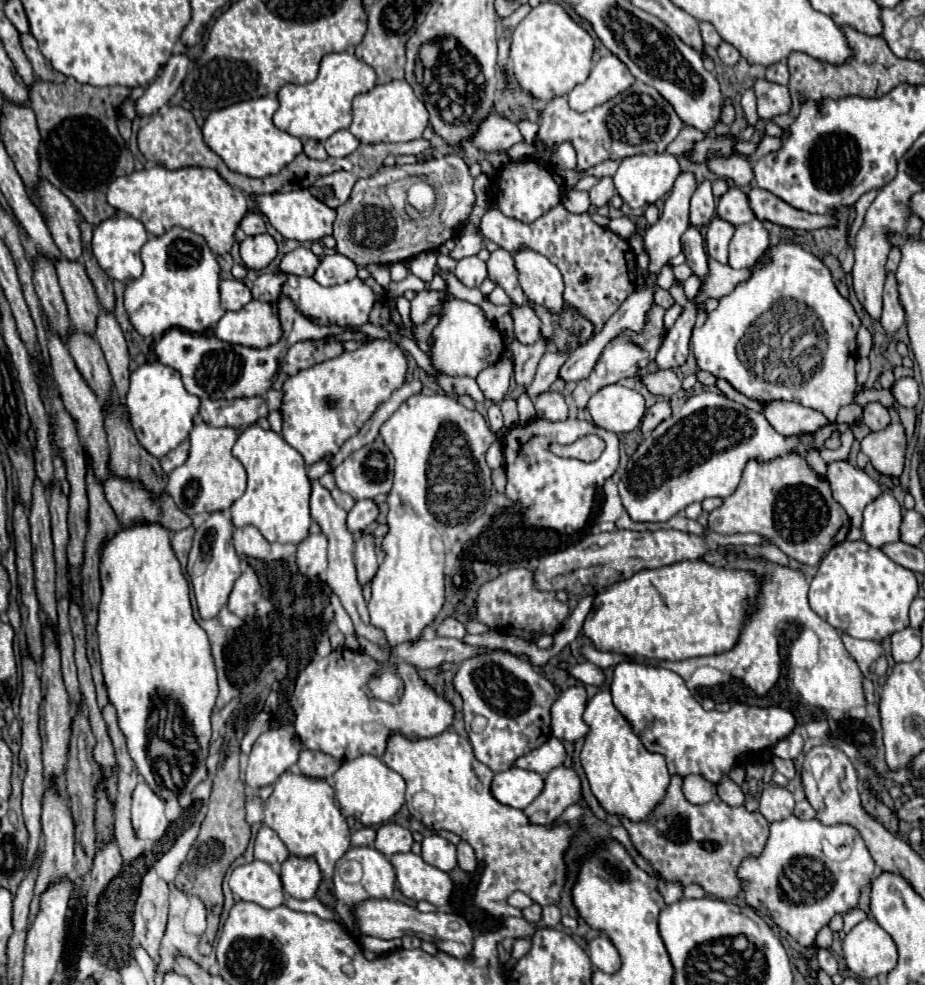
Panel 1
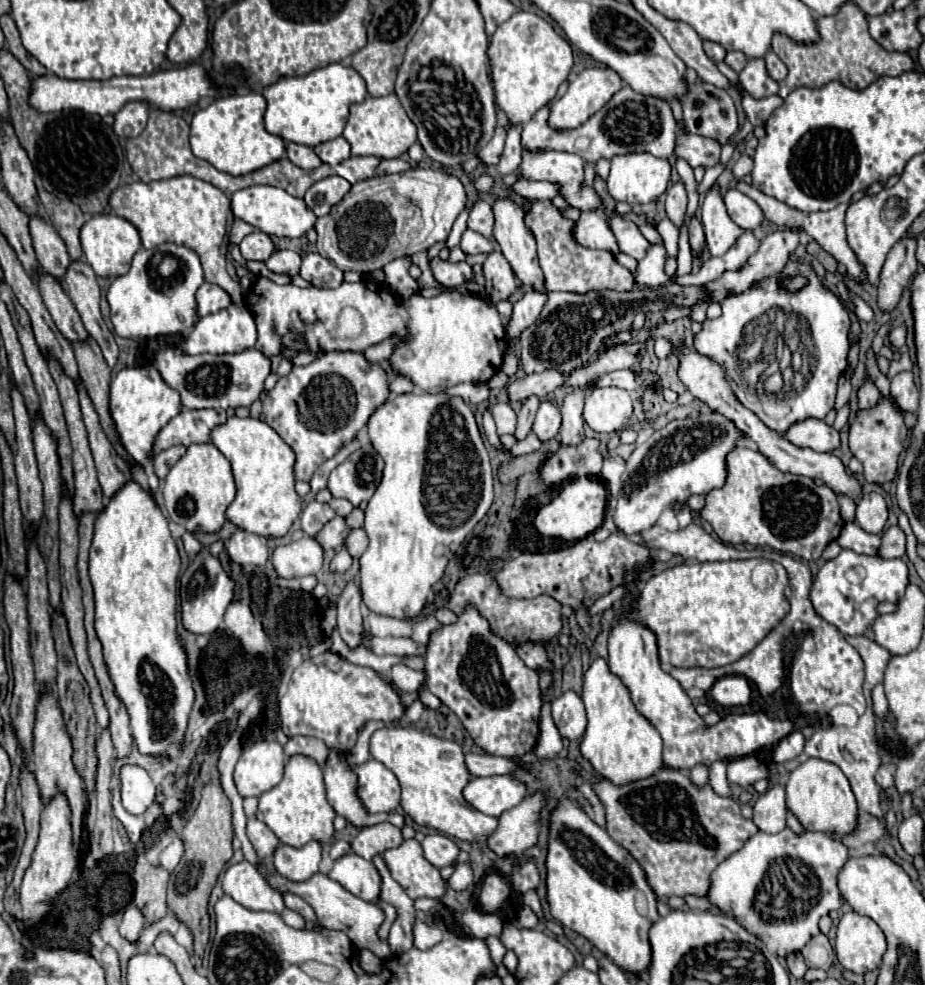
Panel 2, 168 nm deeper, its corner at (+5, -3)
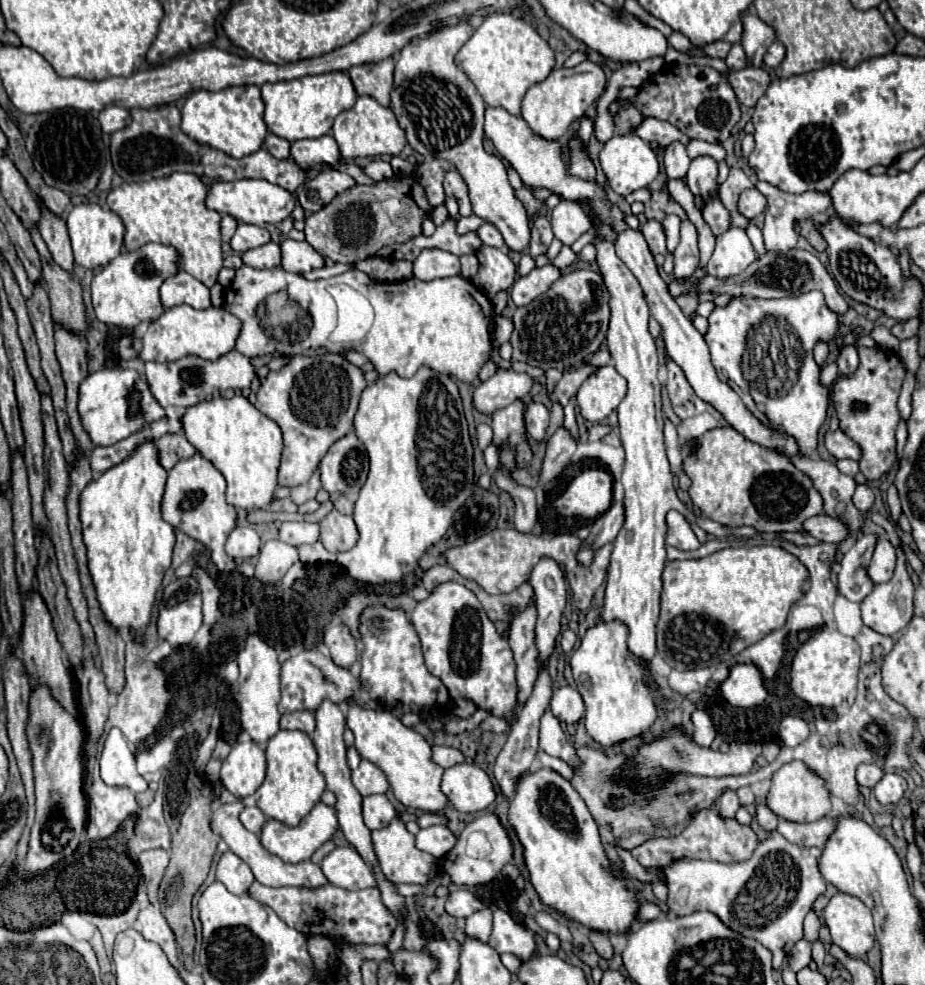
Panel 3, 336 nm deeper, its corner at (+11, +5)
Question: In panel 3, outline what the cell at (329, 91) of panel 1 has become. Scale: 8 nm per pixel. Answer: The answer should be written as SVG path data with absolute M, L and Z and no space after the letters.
M344 71L306 75L292 81L264 83L260 87L264 99L264 123L270 133L288 141L306 137L322 137L332 129L336 115L356 103L356 89Z

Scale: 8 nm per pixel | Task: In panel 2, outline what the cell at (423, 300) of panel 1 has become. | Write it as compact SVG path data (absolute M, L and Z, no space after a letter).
M390 337L390 339L386 339L386 341L382 341L382 343L366 349L362 355L364 355L370 363L382 363L382 361L388 359L388 355L390 355L392 349L396 347L396 343L398 343L398 337Z

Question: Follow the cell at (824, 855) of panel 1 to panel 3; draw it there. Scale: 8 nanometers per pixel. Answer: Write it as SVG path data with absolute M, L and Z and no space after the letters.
M768 831L764 841L758 841L756 851L744 863L716 863L716 861L696 861L696 859L680 859L664 869L668 877L668 907L678 915L688 915L694 911L712 911L716 913L730 929L742 933L744 937L752 937L770 949L774 961L774 969L778 969L788 957L790 949L796 941L802 939L802 921L806 913L812 909L816 897L826 891L826 881L818 871L822 849L820 847L800 847L788 843L778 831Z

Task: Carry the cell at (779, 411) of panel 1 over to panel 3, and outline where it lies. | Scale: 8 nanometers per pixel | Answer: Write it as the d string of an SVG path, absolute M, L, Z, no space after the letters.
M840 429L838 431L826 431L824 433L824 445L828 449L828 453L836 459L860 459L860 447L850 439L846 437Z

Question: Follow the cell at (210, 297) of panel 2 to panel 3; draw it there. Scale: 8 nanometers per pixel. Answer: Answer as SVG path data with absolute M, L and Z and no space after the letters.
M180 271L178 275L174 275L162 283L160 299L162 299L164 309L178 307L182 303L196 307L196 309L208 309L212 305L210 289L204 287L204 283L200 283L186 271Z

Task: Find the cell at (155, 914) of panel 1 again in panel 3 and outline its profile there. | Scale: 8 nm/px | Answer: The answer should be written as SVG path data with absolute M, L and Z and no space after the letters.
M164 849L144 851L138 855L138 865L140 865L140 873L144 877L148 899L154 907L158 907L156 893L158 893L158 885L162 881L166 865L168 865L168 851L164 851Z

